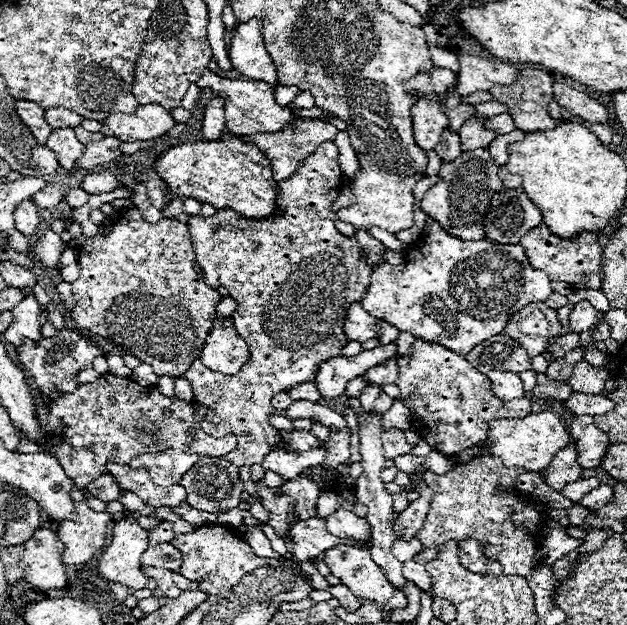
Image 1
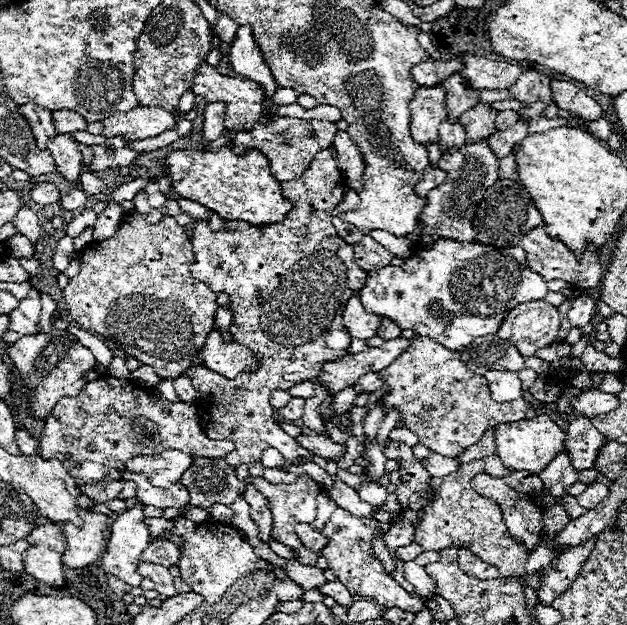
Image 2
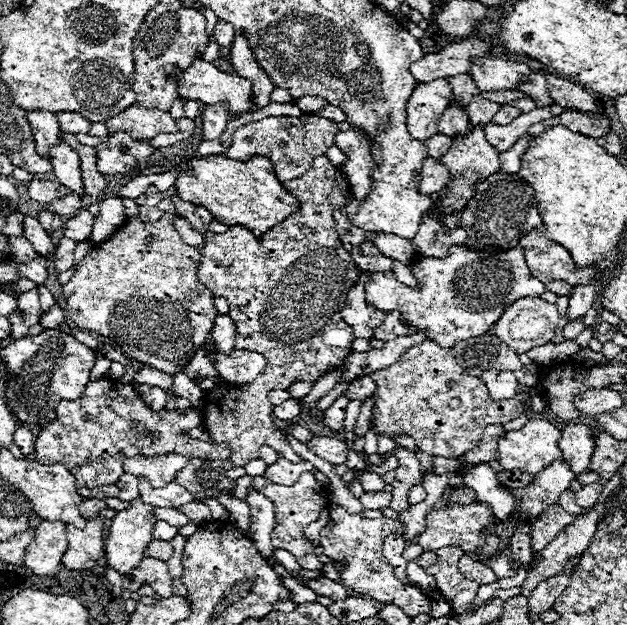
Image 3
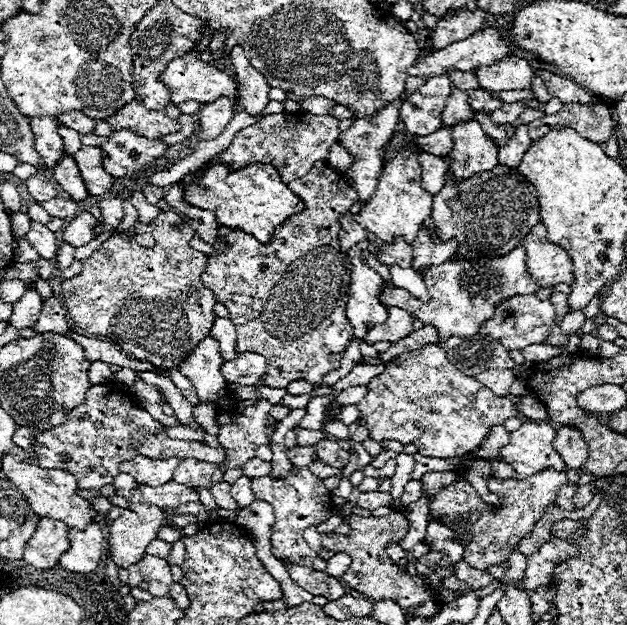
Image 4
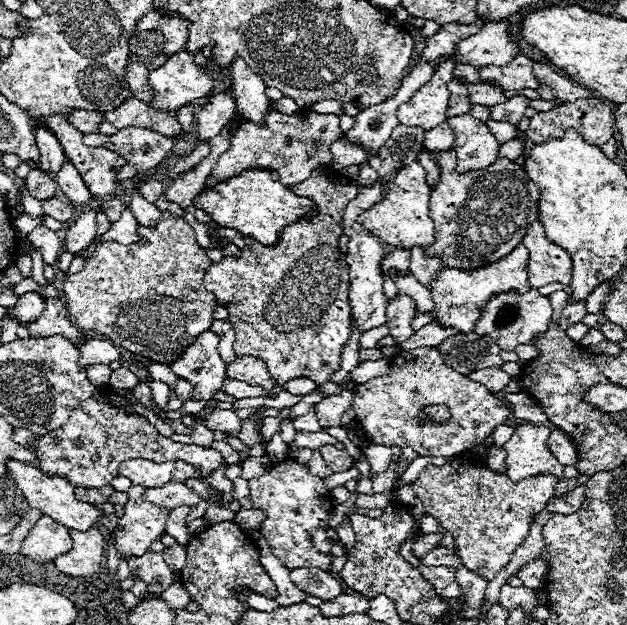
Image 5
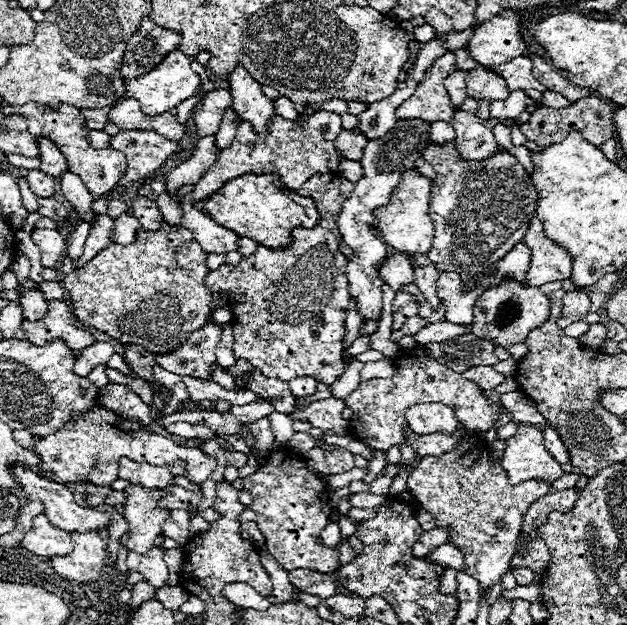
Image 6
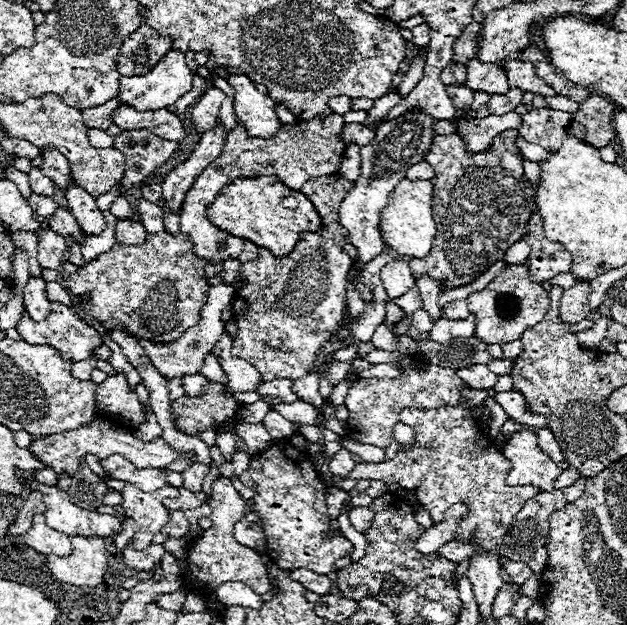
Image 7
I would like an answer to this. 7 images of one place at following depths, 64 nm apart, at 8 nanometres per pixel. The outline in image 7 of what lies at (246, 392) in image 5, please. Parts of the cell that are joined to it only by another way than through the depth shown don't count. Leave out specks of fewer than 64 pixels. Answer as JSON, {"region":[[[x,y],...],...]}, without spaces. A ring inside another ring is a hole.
{"region":[[[208,354],[208,356],[204,358],[204,366],[200,368],[200,374],[202,374],[204,378],[212,380],[212,382],[220,382],[220,384],[226,384],[226,382],[228,382],[226,372],[220,368],[220,364],[218,364],[218,360],[216,360],[214,354]]]}

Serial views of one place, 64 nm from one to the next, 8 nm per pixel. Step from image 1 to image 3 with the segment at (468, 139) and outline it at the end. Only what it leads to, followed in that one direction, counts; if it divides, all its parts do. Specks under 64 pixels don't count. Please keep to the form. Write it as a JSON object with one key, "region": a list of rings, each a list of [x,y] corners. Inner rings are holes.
{"region":[[[480,94],[472,96],[470,104],[466,106],[466,112],[470,116],[470,126],[484,126],[486,122],[492,120],[492,116],[500,110],[500,104],[498,102],[490,102],[486,98],[482,98]]]}

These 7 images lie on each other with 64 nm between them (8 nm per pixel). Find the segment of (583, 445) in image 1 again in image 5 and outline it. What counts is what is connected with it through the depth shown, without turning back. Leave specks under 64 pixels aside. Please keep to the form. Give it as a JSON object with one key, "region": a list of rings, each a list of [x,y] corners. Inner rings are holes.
{"region":[[[554,428],[548,436],[548,448],[550,452],[560,460],[560,464],[564,466],[574,466],[576,464],[576,458],[578,458],[578,452],[574,448],[574,444],[566,438],[566,434],[558,428]]]}

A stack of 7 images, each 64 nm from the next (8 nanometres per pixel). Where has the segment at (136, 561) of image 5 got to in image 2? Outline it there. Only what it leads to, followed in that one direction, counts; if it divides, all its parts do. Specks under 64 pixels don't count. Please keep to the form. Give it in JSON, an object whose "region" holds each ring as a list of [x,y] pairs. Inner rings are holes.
{"region":[[[140,562],[138,566],[140,576],[150,578],[154,582],[154,590],[162,596],[176,596],[176,588],[172,584],[172,574],[168,568],[160,566],[160,564],[152,564],[152,562]]]}

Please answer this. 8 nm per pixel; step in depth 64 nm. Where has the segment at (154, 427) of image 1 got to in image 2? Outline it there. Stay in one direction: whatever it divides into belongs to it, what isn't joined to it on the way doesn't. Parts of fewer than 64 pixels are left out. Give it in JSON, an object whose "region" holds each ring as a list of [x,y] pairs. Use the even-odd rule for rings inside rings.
{"region":[[[108,374],[88,382],[80,396],[76,398],[64,398],[60,400],[50,418],[46,420],[46,426],[40,434],[38,452],[44,456],[44,460],[56,458],[64,464],[70,476],[76,478],[76,484],[96,484],[96,482],[112,482],[120,480],[120,470],[124,468],[124,462],[132,456],[152,456],[152,452],[164,452],[164,448],[176,448],[180,452],[188,452],[188,456],[202,456],[202,458],[224,458],[228,452],[234,450],[234,444],[230,440],[210,440],[202,430],[196,414],[194,404],[184,402],[168,402],[166,398],[152,398],[148,390],[136,386],[132,380],[118,380]]]}

